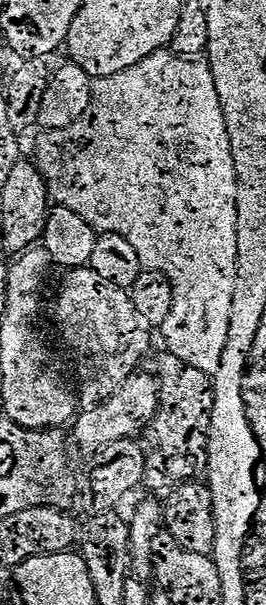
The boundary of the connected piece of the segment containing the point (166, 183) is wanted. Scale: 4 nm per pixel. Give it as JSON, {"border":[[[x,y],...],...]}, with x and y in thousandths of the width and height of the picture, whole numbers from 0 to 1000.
{"border":[[[635,79],[556,91],[511,111],[451,117],[417,127],[372,127],[350,136],[353,159],[331,183],[286,203],[237,213],[162,218],[143,233],[135,271],[173,298],[173,314],[207,340],[286,349],[316,369],[331,369],[372,387],[451,388],[496,402],[511,421],[526,421],[538,446],[609,451],[654,478],[654,499],[632,527],[602,540],[602,550],[624,555],[624,570],[650,588],[669,590],[688,603],[714,603],[737,613],[808,618],[827,613],[835,588],[857,567],[857,540],[872,521],[872,494],[887,488],[895,460],[895,403],[887,402],[887,369],[895,367],[895,291],[887,269],[872,263],[872,236],[857,230],[857,210],[842,203],[842,183],[827,177],[827,157],[812,150],[805,126],[786,106],[759,98],[665,94]]]}

